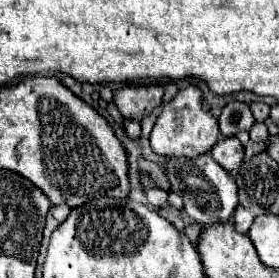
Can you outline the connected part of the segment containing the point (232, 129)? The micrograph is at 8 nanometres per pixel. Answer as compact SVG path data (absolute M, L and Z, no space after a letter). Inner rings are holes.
M230 101L220 117L218 117L218 125L220 125L220 133L224 137L232 137L236 135L238 131L250 131L254 123L254 117L250 113L250 107L246 103L240 103L240 101Z

